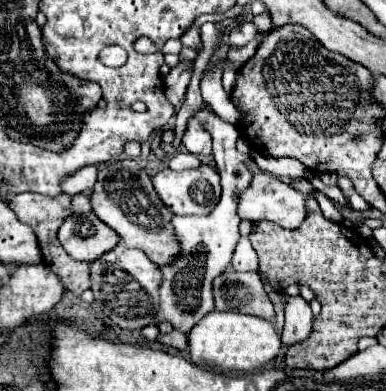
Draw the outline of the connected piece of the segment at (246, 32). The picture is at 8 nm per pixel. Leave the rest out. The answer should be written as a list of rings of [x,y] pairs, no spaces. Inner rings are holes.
[[[249,20],[239,22],[237,26],[233,26],[229,30],[229,46],[245,46],[247,42],[251,42],[251,38],[257,34],[257,26]]]

